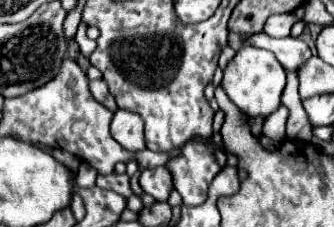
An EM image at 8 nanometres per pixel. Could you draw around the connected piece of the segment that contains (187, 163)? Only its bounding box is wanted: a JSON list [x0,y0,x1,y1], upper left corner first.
[166,141,220,207]

